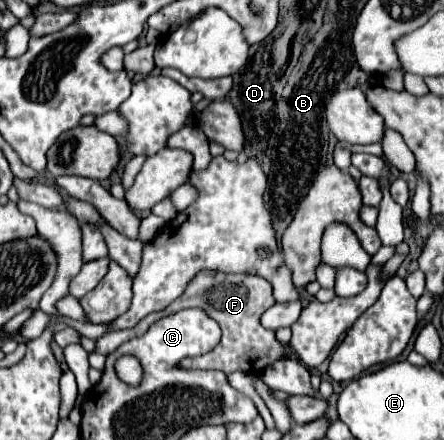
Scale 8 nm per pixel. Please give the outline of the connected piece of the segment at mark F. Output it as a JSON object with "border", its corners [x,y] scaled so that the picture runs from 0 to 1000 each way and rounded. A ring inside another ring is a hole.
{"border":[[[453,616],[426,643],[426,657],[399,684],[390,684],[390,693],[381,693],[376,702],[367,702],[358,711],[340,711],[336,720],[313,730],[309,743],[300,743],[300,748],[250,752],[250,757],[236,757],[232,766],[223,766],[214,802],[245,807],[255,793],[264,793],[264,784],[273,784],[273,780],[282,780],[300,766],[322,761],[363,716],[385,716],[394,707],[426,702],[426,698],[453,698],[498,739],[498,752],[502,752],[498,784],[484,798],[462,802],[457,811],[435,811],[435,816],[408,820],[403,834],[412,834],[412,839],[493,839],[502,848],[552,843],[552,848],[574,848],[579,852],[588,843],[561,843],[561,839],[597,839],[597,830],[610,830],[615,820],[646,811],[646,802],[655,798],[651,784],[637,784],[619,770],[615,752],[588,743],[588,734],[583,734],[592,707],[601,707],[610,693],[619,693],[619,675],[610,666],[606,639],[597,639],[592,630],[579,630],[579,625],[507,625],[507,620]]]}

